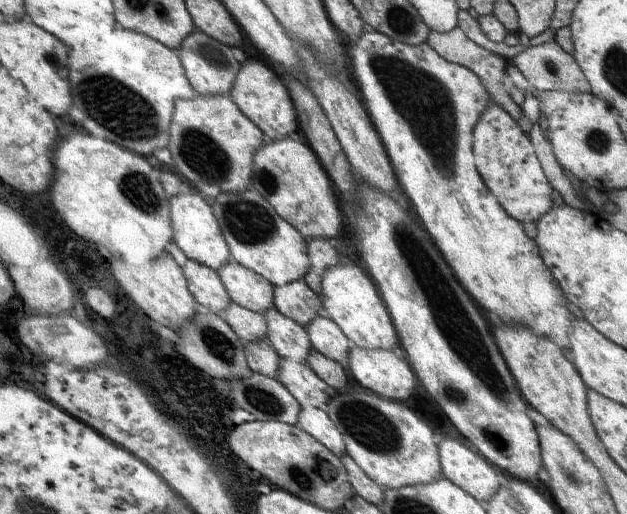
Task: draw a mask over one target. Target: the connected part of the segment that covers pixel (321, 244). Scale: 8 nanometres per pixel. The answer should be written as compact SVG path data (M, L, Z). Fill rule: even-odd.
M307 239L306 245L311 267L303 279L311 291L321 295L321 279L323 279L325 271L341 265L345 259L339 253L335 253L333 247L329 247L327 239Z

